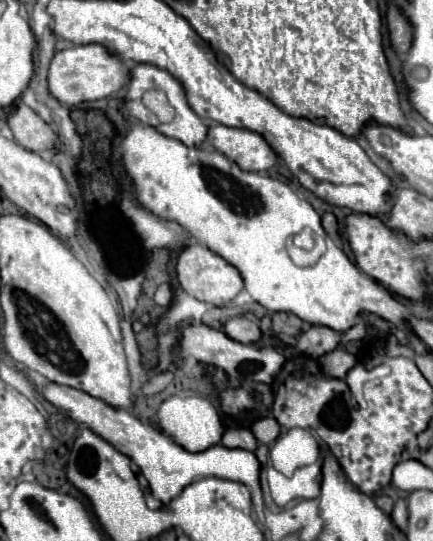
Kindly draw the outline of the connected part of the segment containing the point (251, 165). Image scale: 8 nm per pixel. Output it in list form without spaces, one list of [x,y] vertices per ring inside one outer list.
[[[214,124],[208,128],[208,142],[228,160],[236,162],[242,170],[262,172],[274,166],[278,160],[270,144],[250,130]]]

